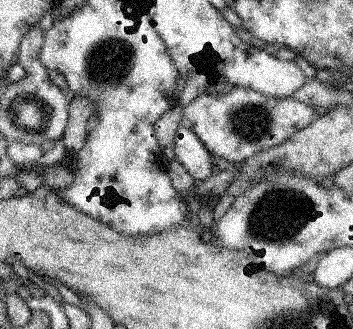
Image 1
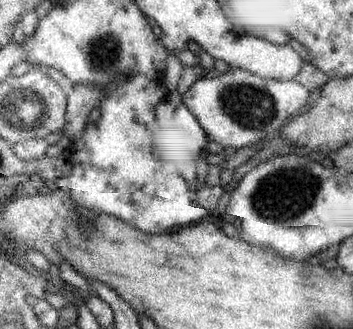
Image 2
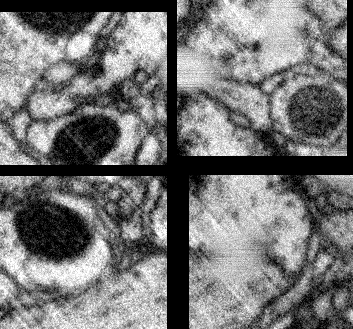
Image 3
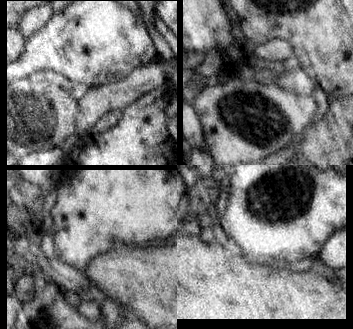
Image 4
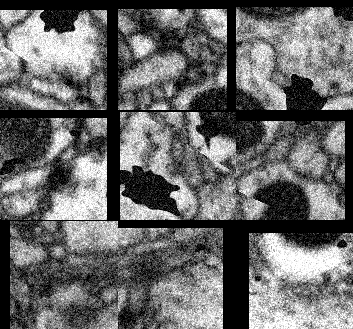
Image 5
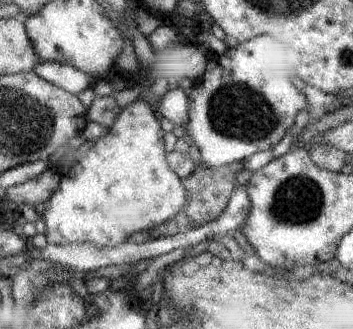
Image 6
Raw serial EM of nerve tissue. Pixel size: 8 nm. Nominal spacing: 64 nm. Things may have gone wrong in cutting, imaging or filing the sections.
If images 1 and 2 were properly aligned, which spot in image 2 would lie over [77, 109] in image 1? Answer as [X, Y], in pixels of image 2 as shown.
[75, 102]

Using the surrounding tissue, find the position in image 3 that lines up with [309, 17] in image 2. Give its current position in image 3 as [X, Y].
[17, 59]

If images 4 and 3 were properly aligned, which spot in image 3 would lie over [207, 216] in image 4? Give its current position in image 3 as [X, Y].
[124, 247]

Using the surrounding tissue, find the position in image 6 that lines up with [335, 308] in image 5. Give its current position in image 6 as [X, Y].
[315, 291]

